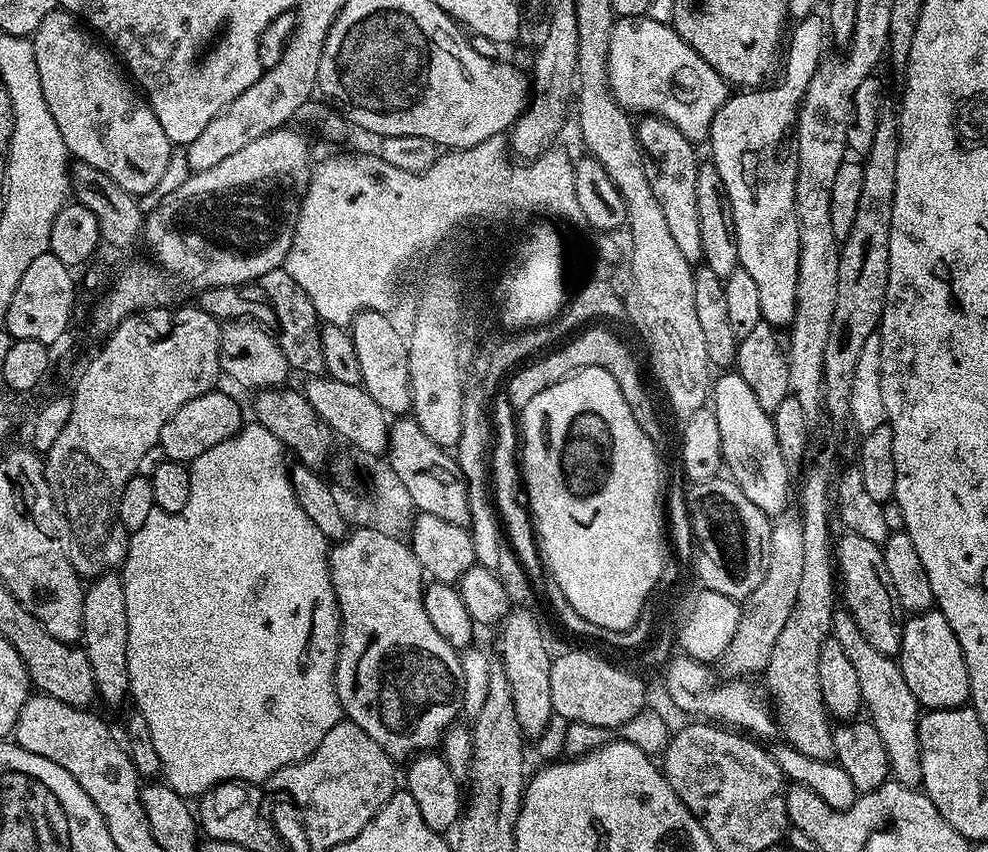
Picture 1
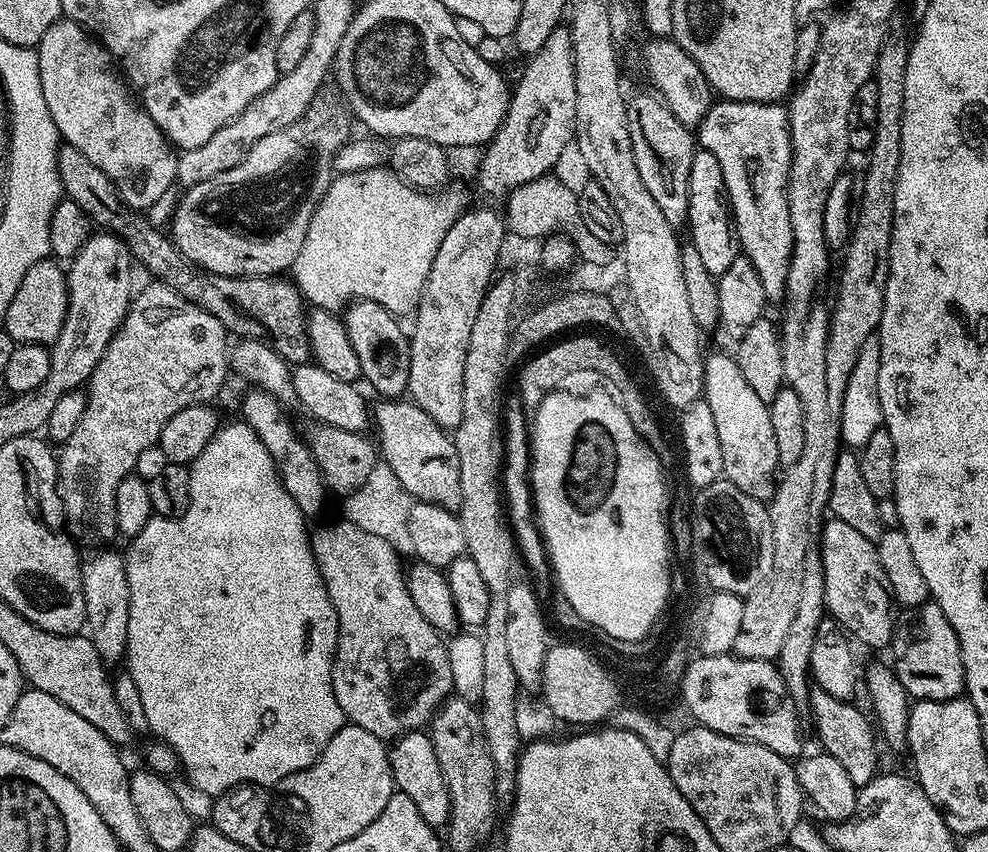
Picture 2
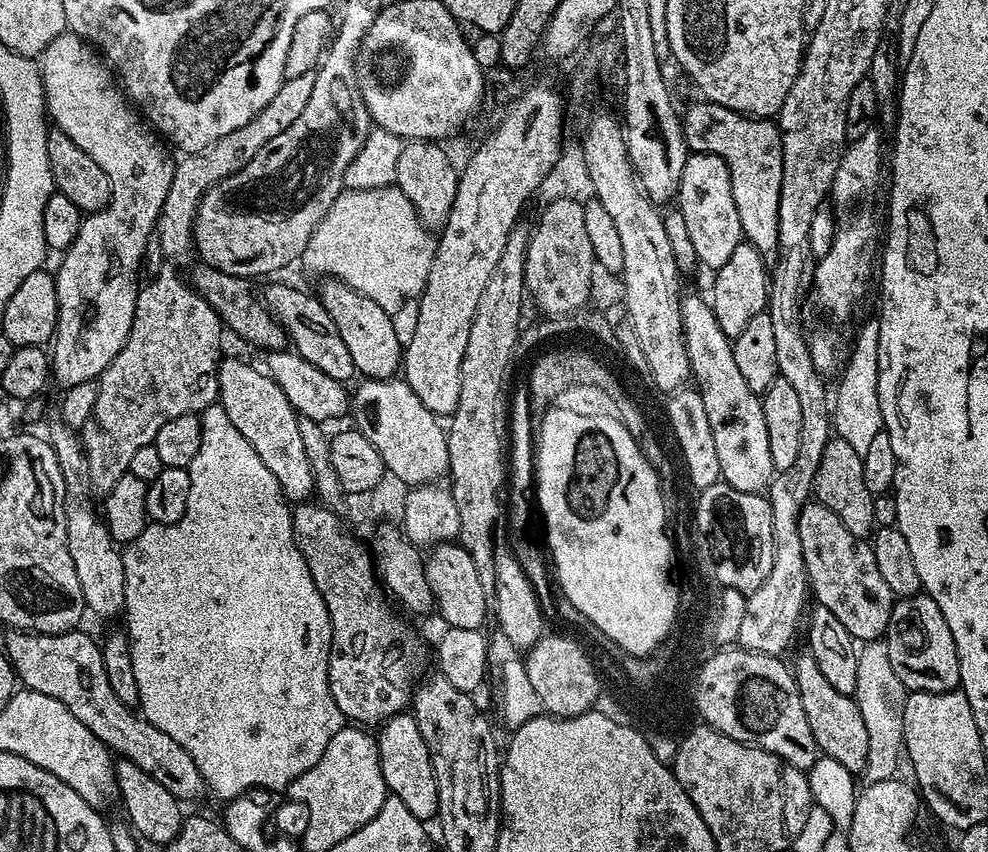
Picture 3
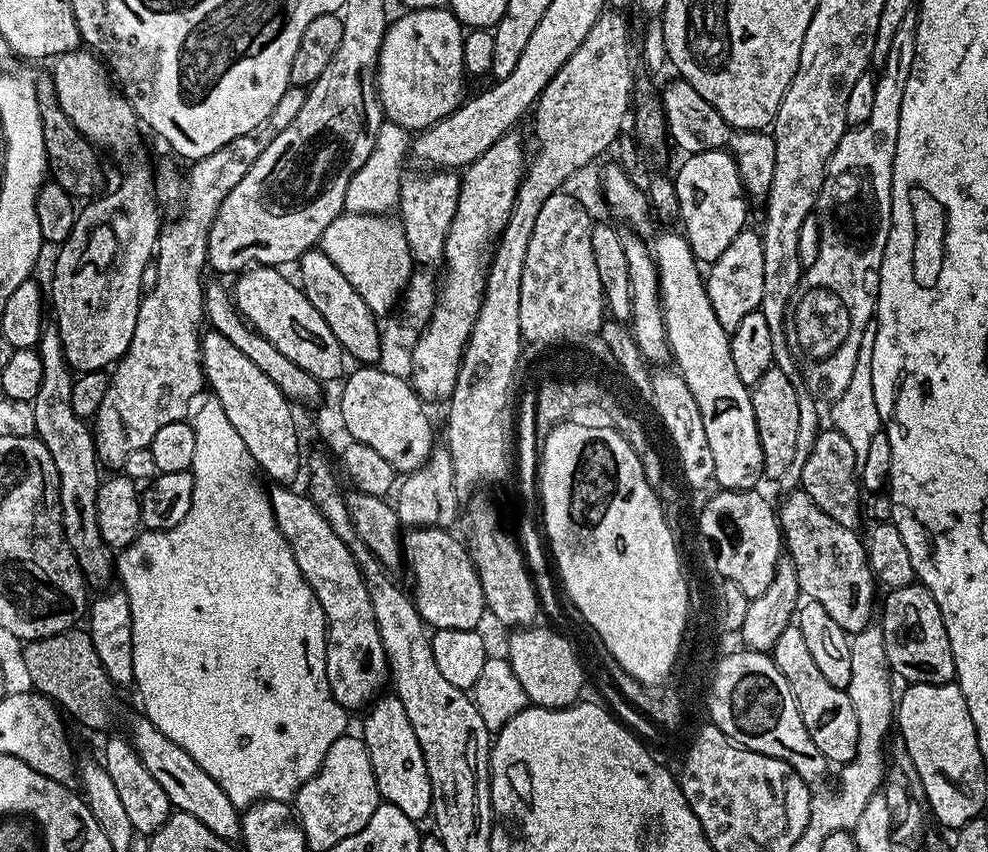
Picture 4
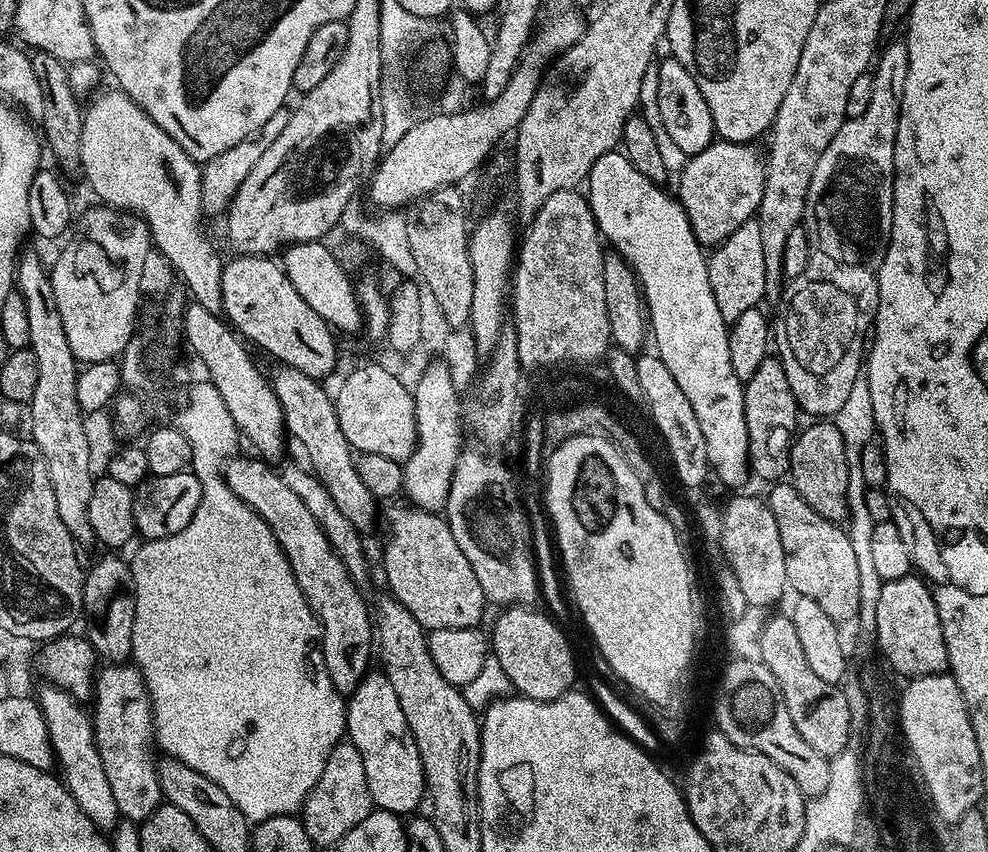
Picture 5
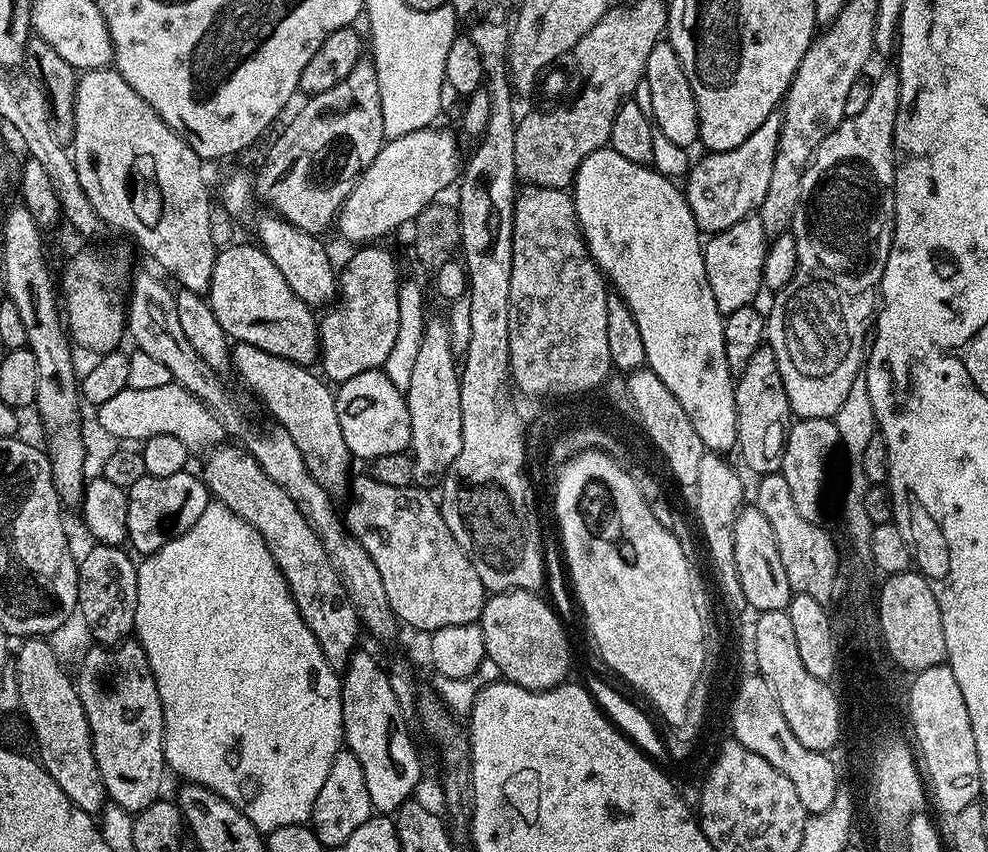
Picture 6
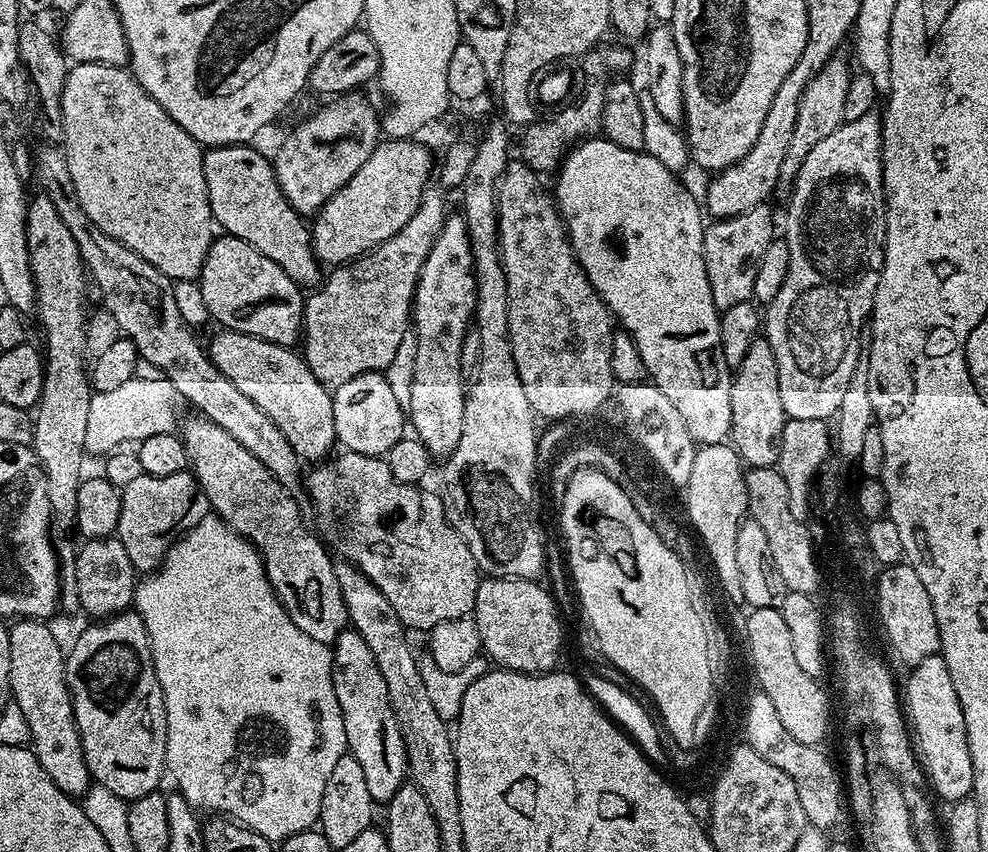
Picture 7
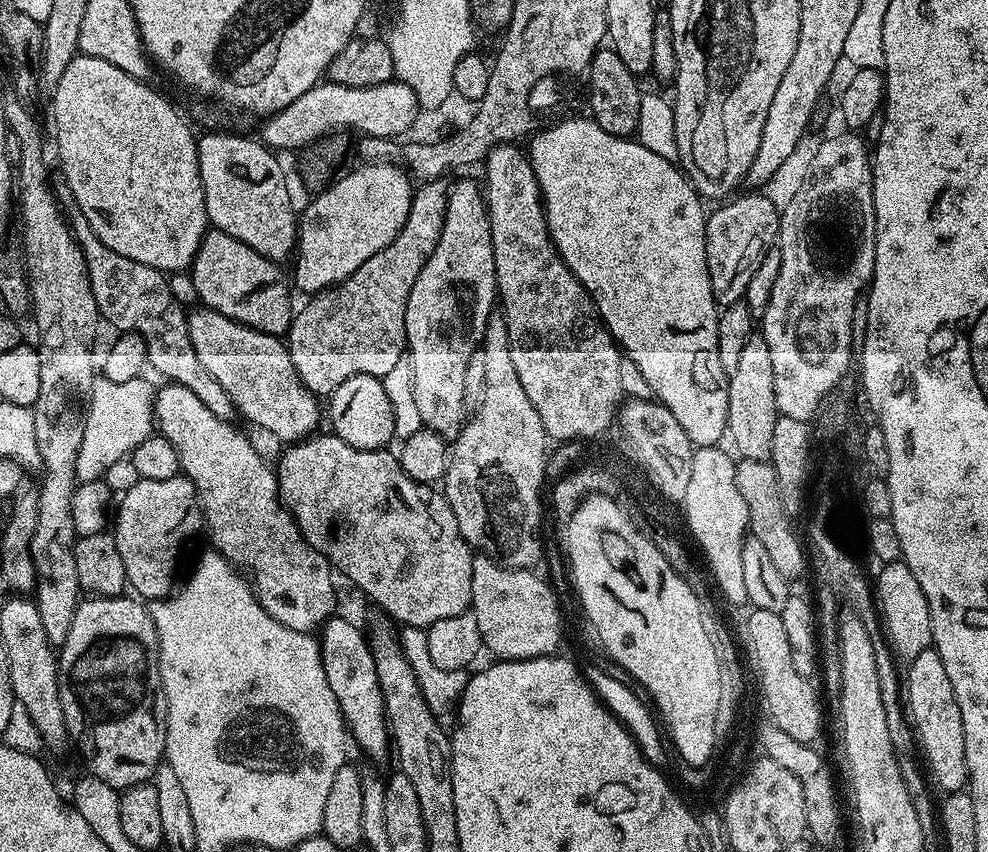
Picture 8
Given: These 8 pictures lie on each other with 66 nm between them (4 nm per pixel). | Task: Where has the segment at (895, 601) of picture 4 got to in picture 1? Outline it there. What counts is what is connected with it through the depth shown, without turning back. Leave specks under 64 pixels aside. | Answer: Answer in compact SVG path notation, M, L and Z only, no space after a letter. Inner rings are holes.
M939 610L917 612L905 619L898 663L910 694L925 709L963 708L969 703L970 674L966 658L954 630L950 630L950 622L946 622Z

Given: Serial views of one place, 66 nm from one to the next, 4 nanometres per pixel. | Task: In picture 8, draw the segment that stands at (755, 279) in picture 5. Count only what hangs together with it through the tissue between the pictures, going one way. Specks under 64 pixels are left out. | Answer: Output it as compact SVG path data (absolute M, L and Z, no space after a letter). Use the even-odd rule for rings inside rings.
M742 196L721 203L717 212L709 211L704 221L704 241L706 242L706 266L712 293L717 305L727 306L741 303L750 286L750 278L754 278L754 270L762 266L762 258L777 243L780 234L780 212L778 204L768 196Z

